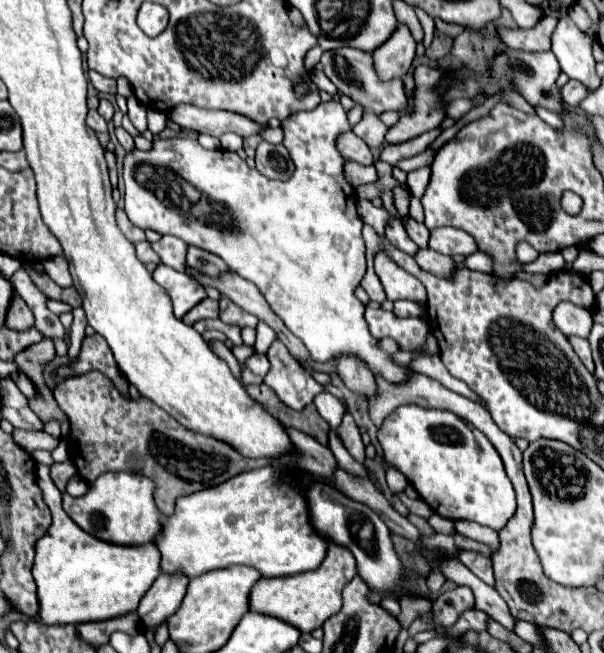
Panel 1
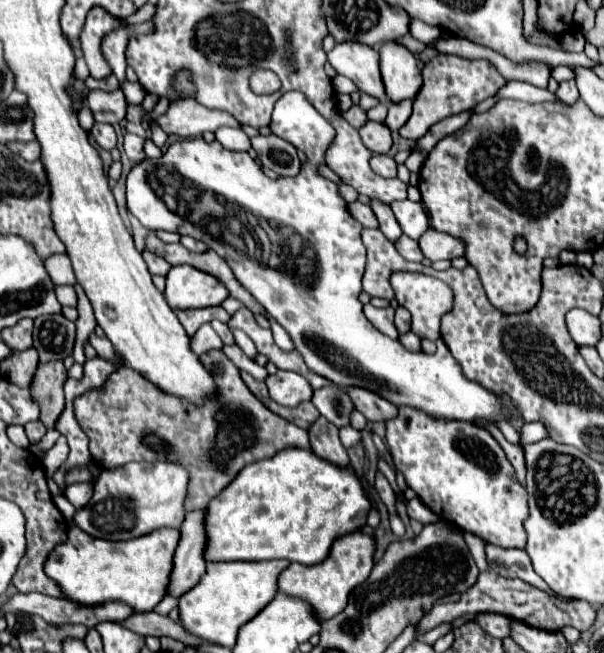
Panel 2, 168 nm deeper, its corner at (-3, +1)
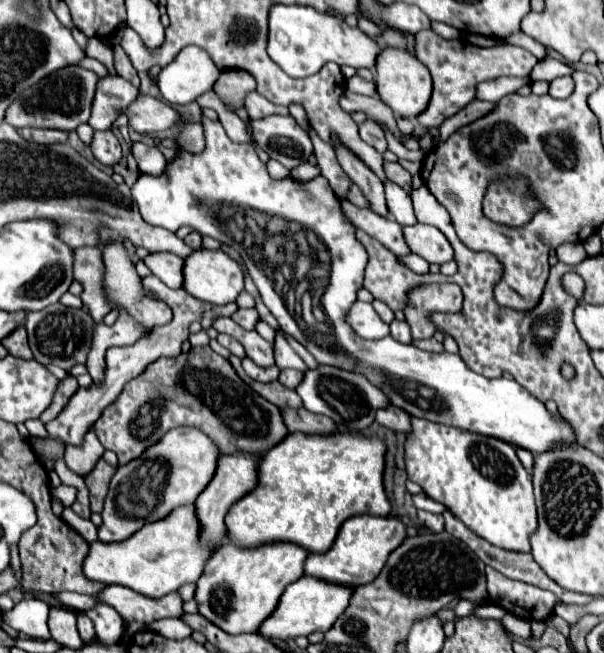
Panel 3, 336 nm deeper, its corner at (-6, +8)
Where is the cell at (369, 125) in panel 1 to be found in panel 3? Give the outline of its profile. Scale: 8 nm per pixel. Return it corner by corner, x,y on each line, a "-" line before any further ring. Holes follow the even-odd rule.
366,120
360,124
360,138
370,144
372,148
376,148
380,154
386,152
388,144
386,144
386,138
384,138
384,132
382,128
374,122
374,120

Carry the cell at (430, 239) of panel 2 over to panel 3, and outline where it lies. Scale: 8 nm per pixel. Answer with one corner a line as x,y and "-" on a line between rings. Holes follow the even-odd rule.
412,224
412,226
404,226
402,232
410,252
422,256
426,262
440,266
452,260
454,250
438,228
426,224

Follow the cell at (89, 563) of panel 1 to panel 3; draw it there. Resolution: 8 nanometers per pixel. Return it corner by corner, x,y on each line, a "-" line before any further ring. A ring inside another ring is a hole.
186,504
176,508
164,520
144,524
144,528
128,540
116,544
92,542
88,558
84,560
84,574
90,580
120,584
144,596
166,596
188,582
196,582
212,554
214,548
200,542
200,520
196,516
196,506

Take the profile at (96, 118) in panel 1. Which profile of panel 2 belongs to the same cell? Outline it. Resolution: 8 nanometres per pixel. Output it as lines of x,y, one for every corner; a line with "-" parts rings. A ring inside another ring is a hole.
95,123
93,129
91,129
91,135
103,149
115,147
115,131
109,123

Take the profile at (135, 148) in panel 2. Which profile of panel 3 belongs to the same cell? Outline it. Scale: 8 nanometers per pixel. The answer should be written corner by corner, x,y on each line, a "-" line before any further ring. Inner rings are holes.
136,142
132,148
132,154
138,162
138,170
142,174
150,174
150,176
160,176
168,164
168,160
164,158
164,154
158,148
148,148
142,142

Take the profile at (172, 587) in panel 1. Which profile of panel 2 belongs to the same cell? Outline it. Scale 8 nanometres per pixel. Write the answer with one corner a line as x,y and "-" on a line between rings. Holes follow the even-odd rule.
203,509
187,513
179,533
179,545
173,557
173,571
167,587
167,595
179,599
179,595
187,593
197,585
197,581
205,575
205,531
203,531

